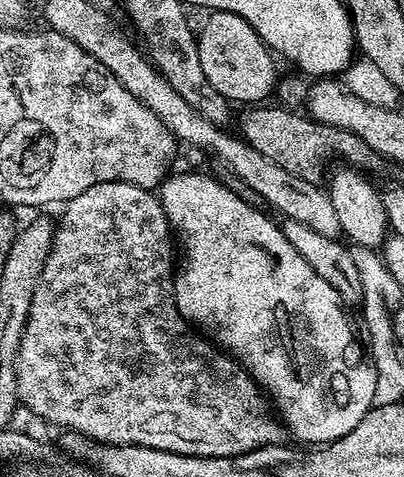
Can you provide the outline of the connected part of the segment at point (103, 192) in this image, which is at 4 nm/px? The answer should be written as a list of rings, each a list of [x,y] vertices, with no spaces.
[[[103,182],[83,190],[79,198],[68,201],[64,208],[61,221],[58,219],[55,224],[53,249],[43,266],[43,274],[39,274],[39,286],[35,286],[27,326],[23,330],[17,355],[17,399],[23,408],[34,412],[39,419],[49,424],[58,424],[58,429],[81,432],[99,444],[134,444],[188,456],[238,456],[256,448],[266,448],[268,444],[282,443],[287,436],[286,429],[282,421],[275,418],[270,401],[263,395],[262,389],[257,387],[249,373],[232,356],[214,347],[179,314],[173,297],[175,240],[160,199],[150,189],[134,184]]]

